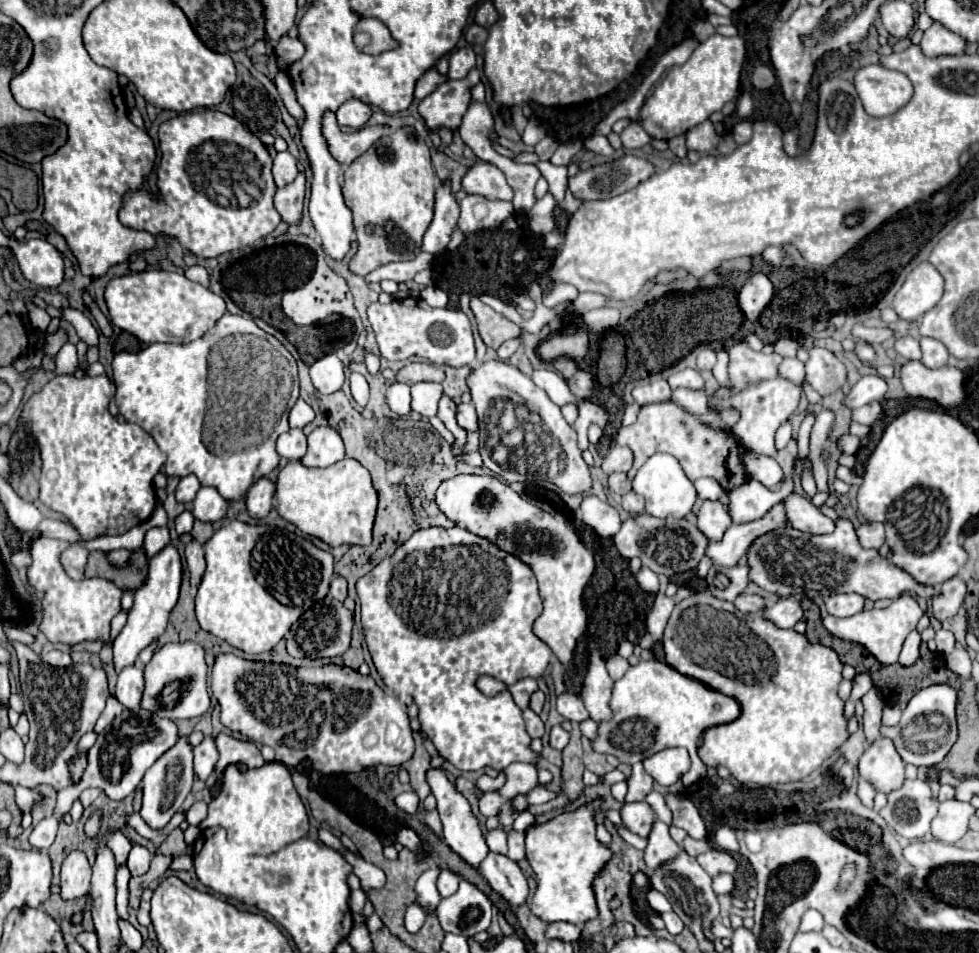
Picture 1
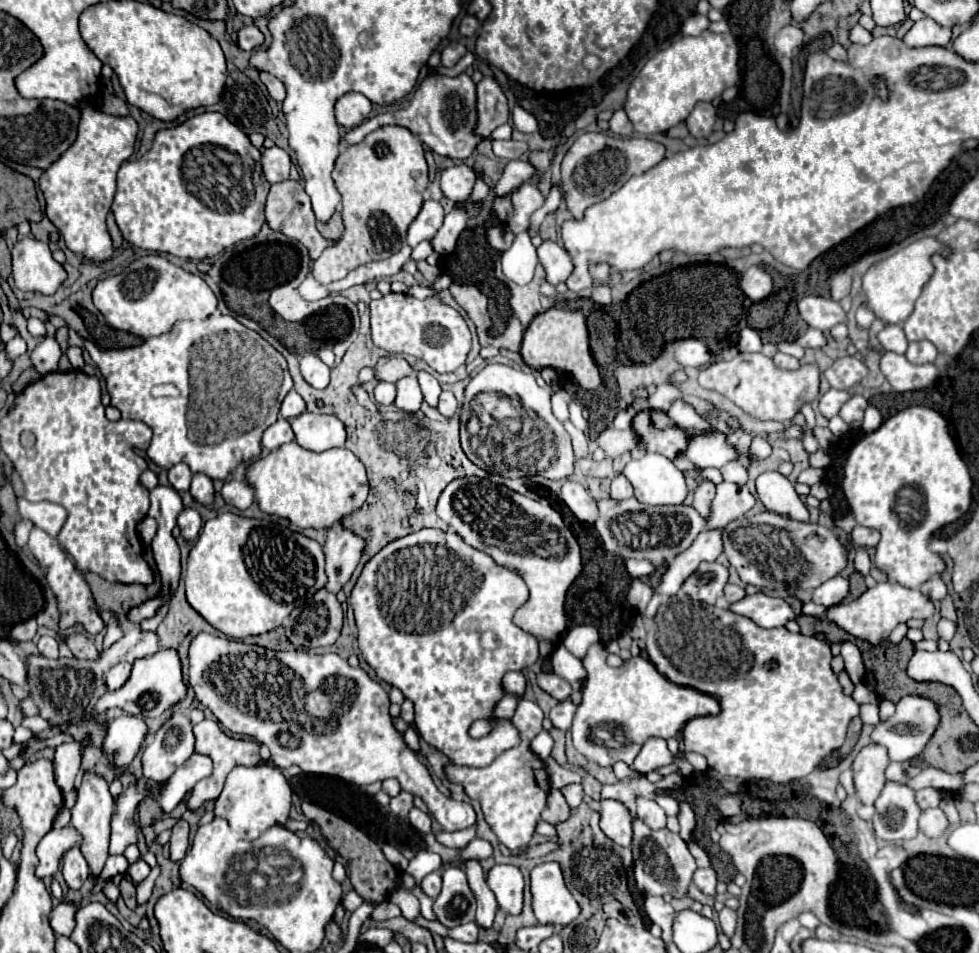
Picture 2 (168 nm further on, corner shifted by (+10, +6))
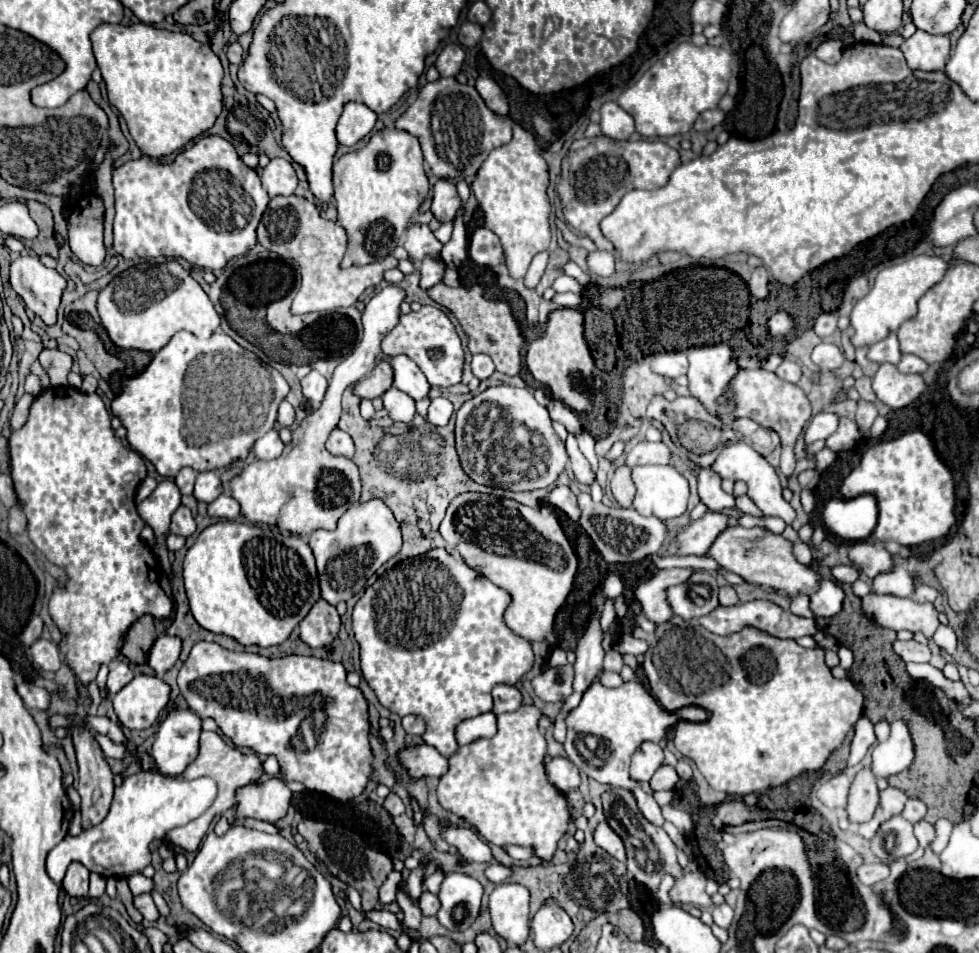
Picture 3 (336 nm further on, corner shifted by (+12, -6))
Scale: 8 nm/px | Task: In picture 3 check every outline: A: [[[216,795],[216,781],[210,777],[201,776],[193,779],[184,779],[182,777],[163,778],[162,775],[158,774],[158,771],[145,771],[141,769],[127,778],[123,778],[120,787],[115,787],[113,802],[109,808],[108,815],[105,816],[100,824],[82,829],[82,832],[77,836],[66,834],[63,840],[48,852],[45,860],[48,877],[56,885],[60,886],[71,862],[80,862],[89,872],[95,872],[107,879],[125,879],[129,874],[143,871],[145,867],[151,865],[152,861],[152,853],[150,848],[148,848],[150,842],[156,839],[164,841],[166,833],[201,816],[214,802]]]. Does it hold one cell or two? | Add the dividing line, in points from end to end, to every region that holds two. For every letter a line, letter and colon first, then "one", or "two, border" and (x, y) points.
A: one

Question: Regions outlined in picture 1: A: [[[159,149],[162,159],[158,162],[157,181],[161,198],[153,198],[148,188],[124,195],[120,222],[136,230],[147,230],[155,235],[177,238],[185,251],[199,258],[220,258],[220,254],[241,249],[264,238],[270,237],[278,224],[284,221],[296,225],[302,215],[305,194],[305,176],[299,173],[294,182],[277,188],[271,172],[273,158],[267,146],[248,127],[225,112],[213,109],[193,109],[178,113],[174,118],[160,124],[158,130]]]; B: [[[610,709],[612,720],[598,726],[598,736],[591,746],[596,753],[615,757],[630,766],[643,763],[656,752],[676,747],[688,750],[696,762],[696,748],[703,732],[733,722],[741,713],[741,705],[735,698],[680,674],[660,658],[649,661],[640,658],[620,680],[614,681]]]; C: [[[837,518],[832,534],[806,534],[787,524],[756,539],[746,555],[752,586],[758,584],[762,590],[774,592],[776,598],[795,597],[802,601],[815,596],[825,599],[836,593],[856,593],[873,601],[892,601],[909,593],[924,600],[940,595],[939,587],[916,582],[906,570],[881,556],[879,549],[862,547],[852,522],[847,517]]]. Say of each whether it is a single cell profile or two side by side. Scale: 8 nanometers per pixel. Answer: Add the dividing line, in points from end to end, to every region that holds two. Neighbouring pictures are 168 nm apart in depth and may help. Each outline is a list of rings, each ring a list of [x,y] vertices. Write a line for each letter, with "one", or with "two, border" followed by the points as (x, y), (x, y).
A: two, border (277, 188), (272, 196), (272, 202), (283, 220)
B: one
C: one

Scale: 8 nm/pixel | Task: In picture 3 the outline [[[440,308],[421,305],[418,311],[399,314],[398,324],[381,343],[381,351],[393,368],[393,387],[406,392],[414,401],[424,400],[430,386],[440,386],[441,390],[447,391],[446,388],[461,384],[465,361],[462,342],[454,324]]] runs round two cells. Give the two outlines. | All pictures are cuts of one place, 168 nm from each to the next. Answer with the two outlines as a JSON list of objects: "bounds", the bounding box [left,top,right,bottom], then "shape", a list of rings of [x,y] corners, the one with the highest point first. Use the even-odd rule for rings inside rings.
[{"bounds":[381,305,465,391],"shape":[[[421,305],[418,311],[399,314],[398,324],[382,340],[381,351],[388,359],[393,356],[407,356],[424,373],[430,386],[440,386],[441,390],[447,391],[446,388],[454,384],[460,386],[465,358],[456,328],[440,308]]]},{"bounds":[389,355,430,401],"shape":[[[401,355],[393,356],[389,362],[394,372],[393,387],[406,392],[414,401],[424,400],[428,396],[430,384],[413,360]]]}]

